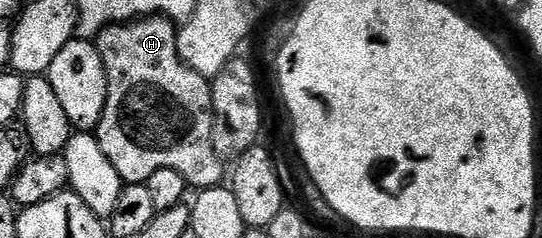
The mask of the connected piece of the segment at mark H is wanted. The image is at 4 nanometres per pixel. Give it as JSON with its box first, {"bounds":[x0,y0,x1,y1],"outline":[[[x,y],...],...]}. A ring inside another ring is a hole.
{"bounds":[94,16,225,190],"outline":[[[146,16],[139,20],[113,22],[109,24],[107,28],[102,29],[94,38],[96,49],[102,58],[102,66],[106,70],[106,78],[108,79],[106,106],[104,107],[102,118],[100,119],[100,125],[94,130],[94,135],[100,142],[102,154],[106,154],[106,158],[110,158],[114,170],[118,170],[118,174],[125,184],[145,183],[150,178],[150,174],[154,174],[158,170],[178,170],[178,174],[182,174],[184,181],[196,190],[214,188],[225,183],[225,161],[220,159],[220,156],[212,145],[212,125],[214,123],[214,117],[212,115],[212,85],[209,77],[198,74],[182,62],[182,58],[178,54],[178,46],[176,45],[177,31],[177,25],[165,16]]]}

